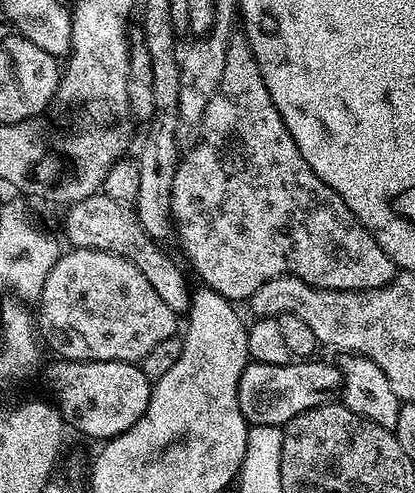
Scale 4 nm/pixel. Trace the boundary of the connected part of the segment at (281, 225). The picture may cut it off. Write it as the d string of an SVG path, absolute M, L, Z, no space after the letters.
M235 33L234 37L230 39L228 44L228 56L224 60L224 77L220 80L220 88L216 92L216 96L212 96L212 100L208 100L208 108L204 112L202 117L202 125L198 127L196 131L196 137L199 138L199 142L191 148L190 151L185 151L184 157L179 161L178 167L176 168L176 180L172 180L172 208L170 209L171 214L174 216L174 229L176 231L176 242L182 245L182 250L186 253L188 261L194 265L196 273L202 277L201 285L203 287L214 290L220 296L229 298L231 302L238 304L240 300L248 300L256 292L256 288L260 288L260 284L264 284L268 280L273 278L280 278L286 275L299 278L304 280L309 286L315 286L321 290L375 290L381 286L386 286L391 280L394 279L396 273L396 267L393 260L384 252L384 248L380 248L380 244L376 244L376 240L363 228L360 224L360 220L354 215L348 208L348 204L344 204L344 200L340 200L340 196L332 188L328 188L320 180L320 176L316 176L316 172L312 172L312 168L308 168L308 160L304 160L304 156L300 156L300 148L296 148L296 140L292 140L292 136L288 132L288 128L284 124L284 120L280 116L280 112L276 112L276 104L272 104L272 96L268 96L268 88L264 88L264 76L260 76L260 64L256 64L256 56L252 56L252 48L248 40L246 39L245 33Z

